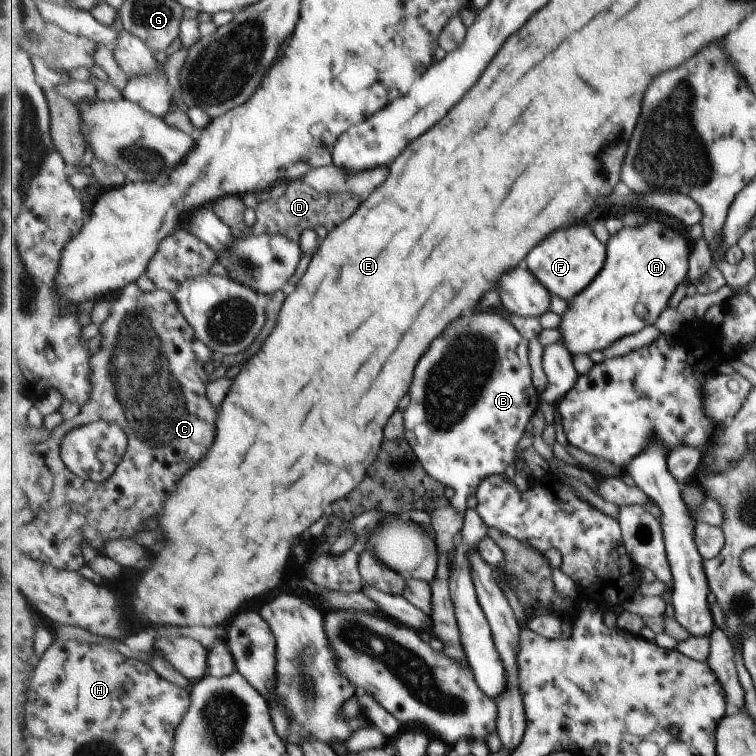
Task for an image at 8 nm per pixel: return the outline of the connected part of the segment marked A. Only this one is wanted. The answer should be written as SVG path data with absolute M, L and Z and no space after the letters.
M651 215L651 222L645 226L623 227L613 234L607 243L608 257L604 269L597 275L595 281L588 286L579 296L568 302L568 309L563 314L561 326L558 330L562 335L562 342L569 348L573 356L577 354L591 354L591 352L603 351L621 338L641 332L647 326L653 326L657 318L668 308L673 294L685 282L690 280L690 258L693 252L693 240L688 233L680 234L677 230L667 227L660 217Z

